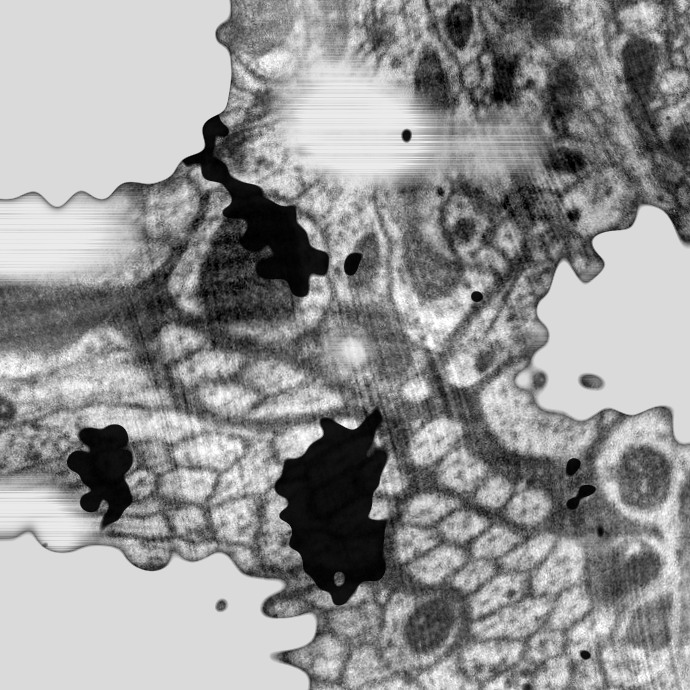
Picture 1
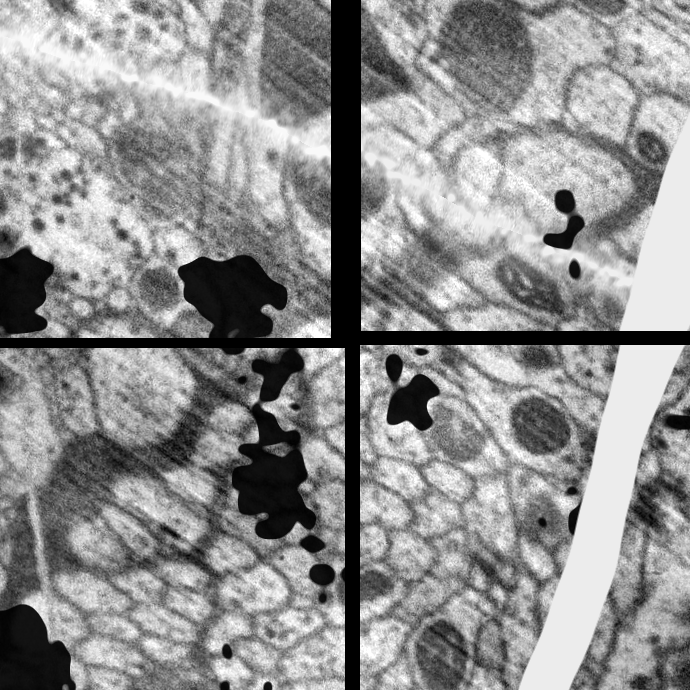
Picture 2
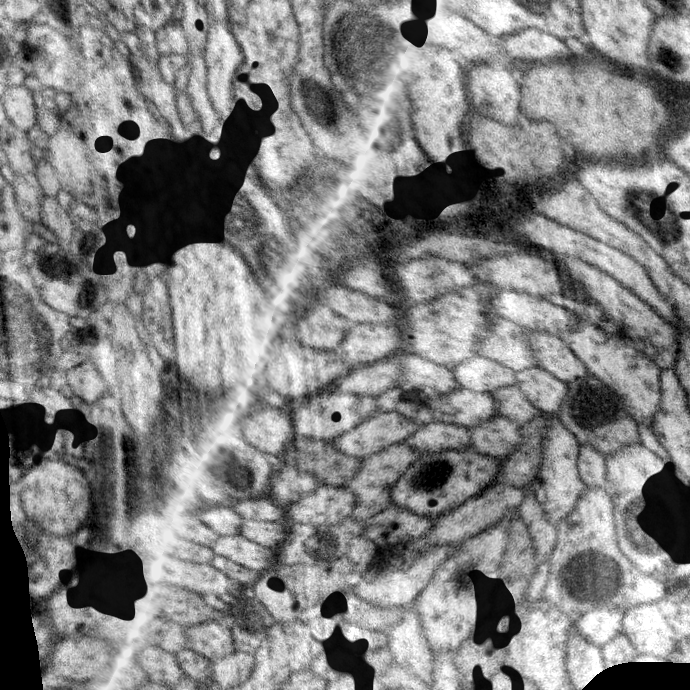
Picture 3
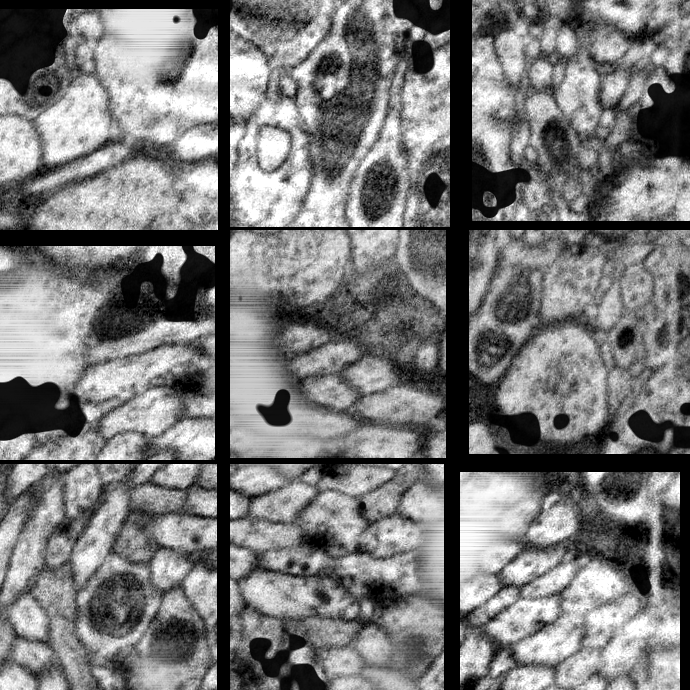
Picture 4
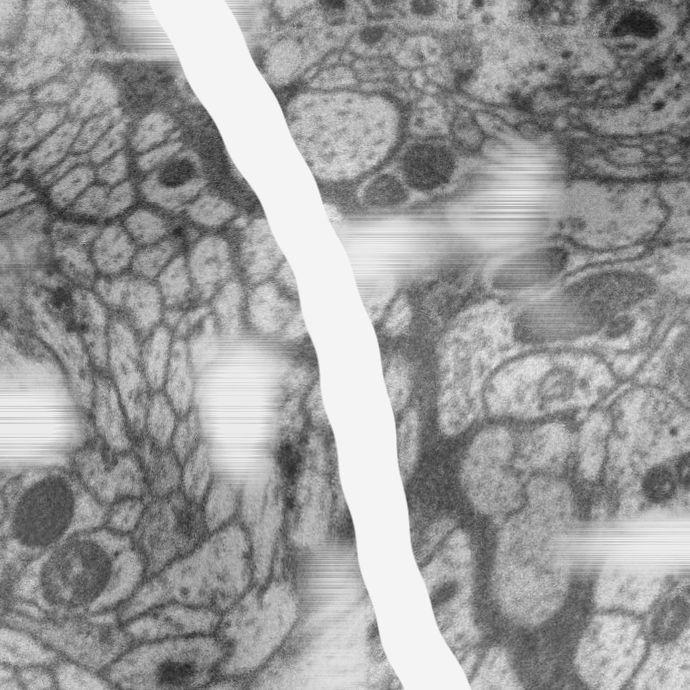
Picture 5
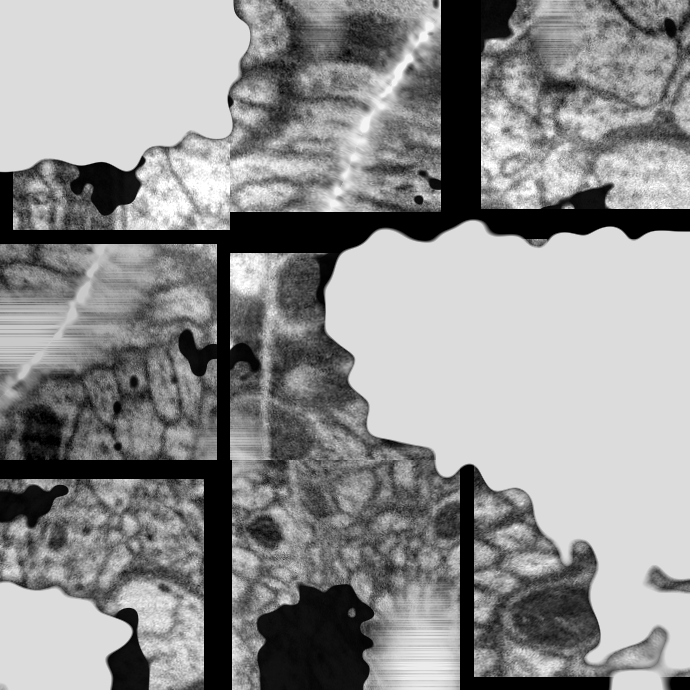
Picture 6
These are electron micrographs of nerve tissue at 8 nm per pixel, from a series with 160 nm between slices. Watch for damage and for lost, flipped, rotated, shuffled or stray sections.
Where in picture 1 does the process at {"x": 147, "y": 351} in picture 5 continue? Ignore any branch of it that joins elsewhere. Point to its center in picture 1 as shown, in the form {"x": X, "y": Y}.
{"x": 237, "y": 522}

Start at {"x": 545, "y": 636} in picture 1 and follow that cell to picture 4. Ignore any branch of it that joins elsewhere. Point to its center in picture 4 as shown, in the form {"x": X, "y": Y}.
{"x": 585, "y": 664}

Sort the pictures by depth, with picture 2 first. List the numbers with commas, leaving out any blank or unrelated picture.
2, 3, 5, 4, 6, 1

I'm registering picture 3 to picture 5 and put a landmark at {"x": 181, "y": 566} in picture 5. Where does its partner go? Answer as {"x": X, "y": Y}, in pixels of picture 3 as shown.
{"x": 632, "y": 416}

